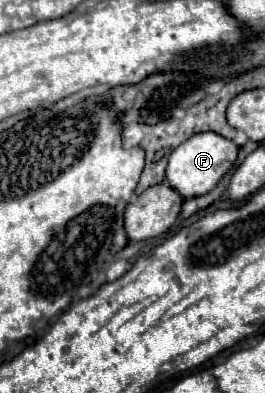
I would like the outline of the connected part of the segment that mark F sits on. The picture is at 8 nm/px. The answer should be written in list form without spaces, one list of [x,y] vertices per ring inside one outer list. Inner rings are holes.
[[[213,132],[195,134],[171,152],[169,164],[167,164],[167,182],[183,198],[193,198],[193,196],[207,194],[217,186],[217,182],[223,178],[223,174],[231,170],[233,162],[237,160],[237,150],[239,148],[231,140],[227,140],[219,134],[213,134]]]

